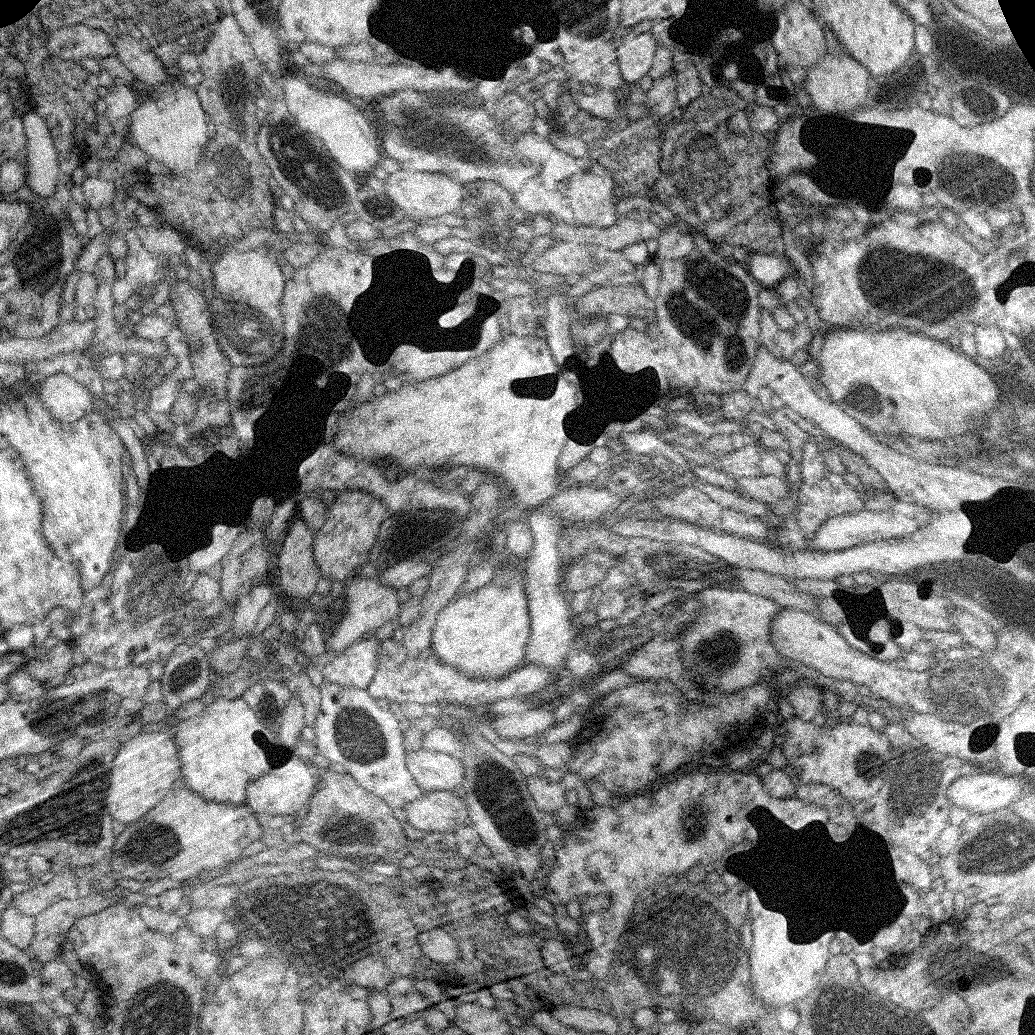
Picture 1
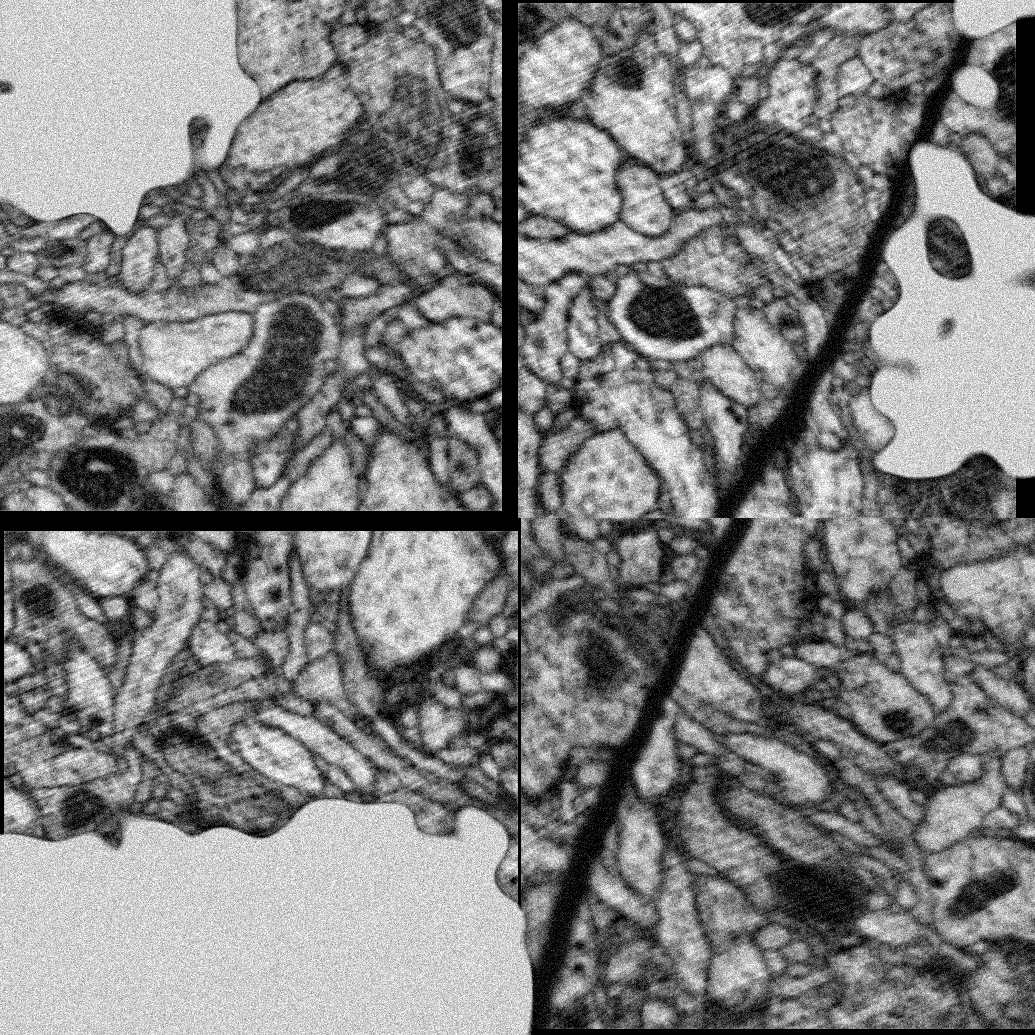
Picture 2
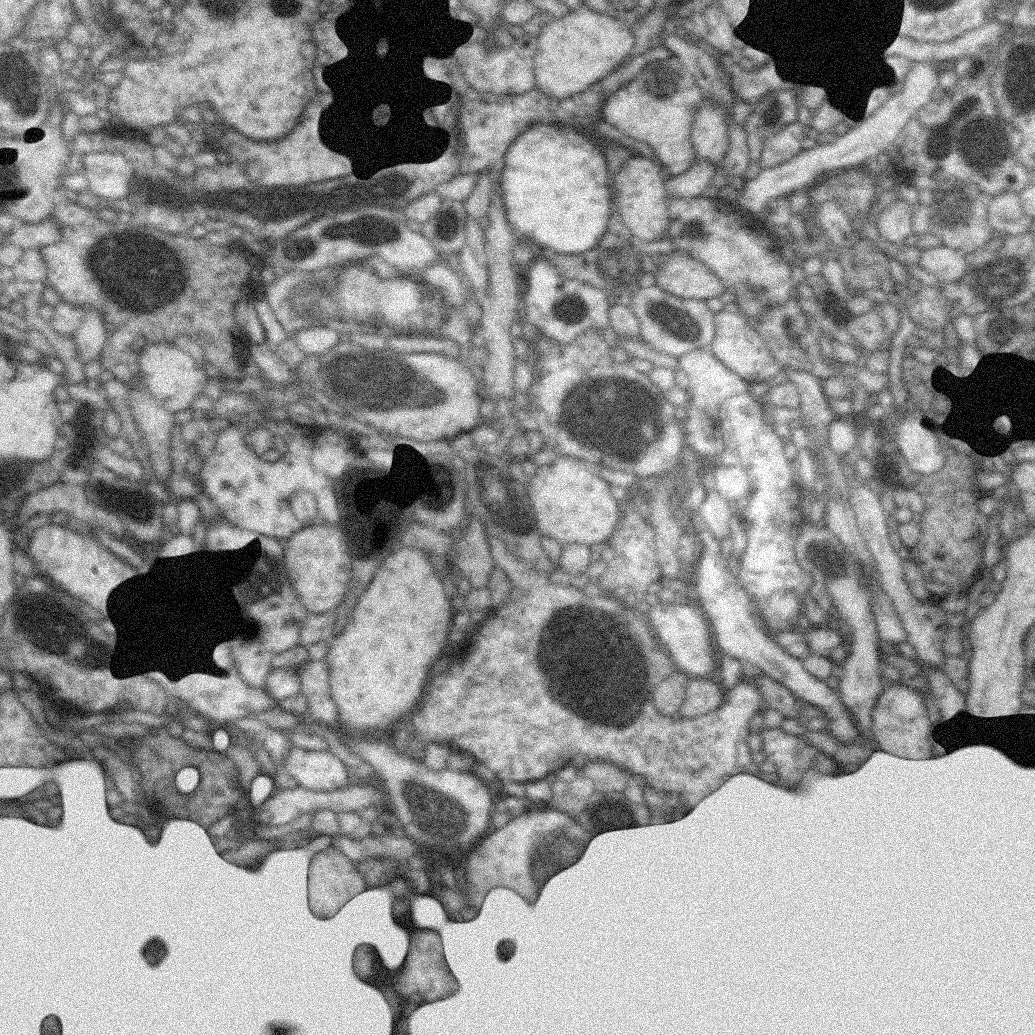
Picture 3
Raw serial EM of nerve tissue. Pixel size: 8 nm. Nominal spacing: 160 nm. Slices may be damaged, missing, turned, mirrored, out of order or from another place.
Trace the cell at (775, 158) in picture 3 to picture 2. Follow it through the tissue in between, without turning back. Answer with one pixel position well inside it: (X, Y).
(792, 88)

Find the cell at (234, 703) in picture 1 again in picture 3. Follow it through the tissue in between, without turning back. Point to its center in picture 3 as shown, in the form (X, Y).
(556, 188)

